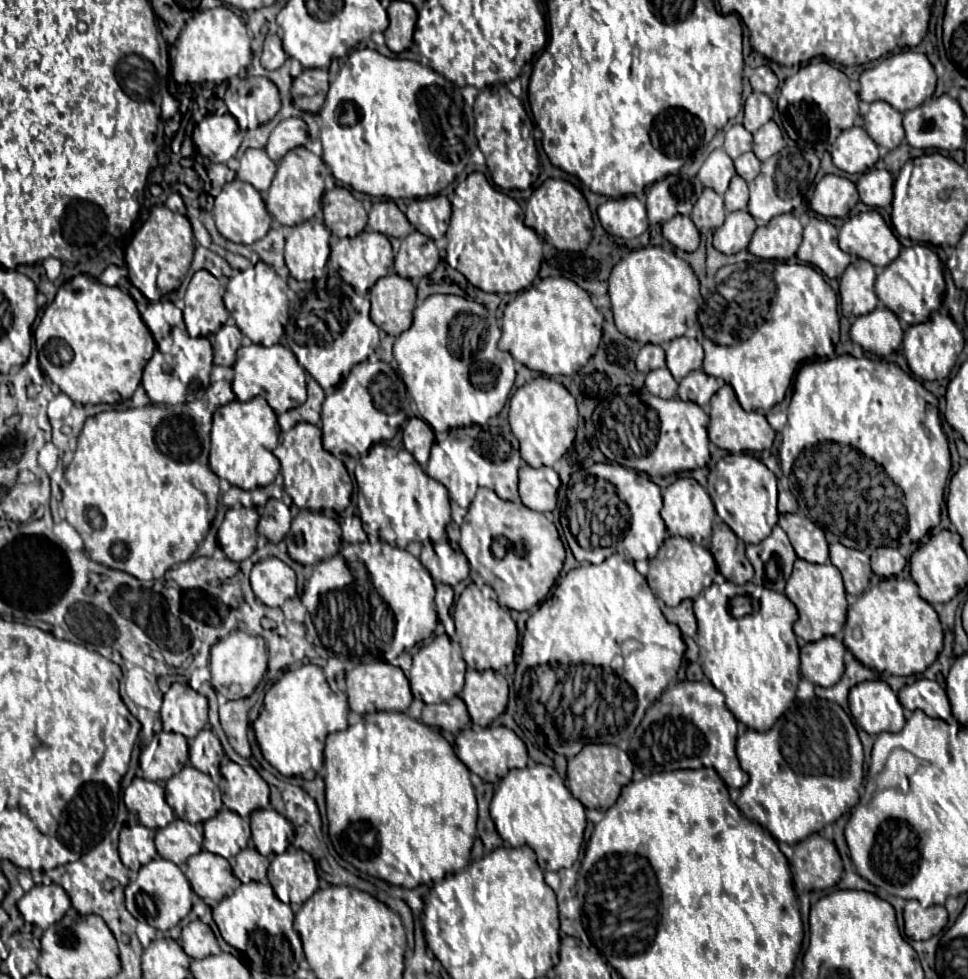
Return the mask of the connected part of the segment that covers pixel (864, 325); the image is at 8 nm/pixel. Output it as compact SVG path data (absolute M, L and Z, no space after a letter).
M875 308L873 312L859 316L851 326L851 340L865 352L875 356L887 356L901 346L903 328L899 318L887 308Z

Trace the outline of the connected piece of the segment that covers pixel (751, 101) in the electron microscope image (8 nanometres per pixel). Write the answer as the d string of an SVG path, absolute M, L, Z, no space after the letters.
M753 92L747 100L745 100L745 118L743 118L743 126L749 132L759 130L765 122L769 122L773 118L773 102L769 96L761 94L761 92Z

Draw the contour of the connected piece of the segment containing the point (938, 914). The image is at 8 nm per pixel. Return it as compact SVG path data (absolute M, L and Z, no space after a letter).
M909 900L903 910L903 920L909 940L929 940L947 926L947 910L943 906L921 908L915 900Z

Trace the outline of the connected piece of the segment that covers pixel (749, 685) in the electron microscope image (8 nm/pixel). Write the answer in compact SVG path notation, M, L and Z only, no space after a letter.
M730 581L712 584L707 590L703 590L695 602L693 602L693 612L699 624L697 632L697 646L699 646L699 664L705 672L705 676L711 680L711 684L725 694L725 706L727 710L743 722L747 728L765 732L771 730L771 726L787 712L791 702L795 700L795 692L801 680L801 670L799 670L799 644L797 636L793 632L793 622L797 620L797 608L795 604L785 596L775 590L763 588L761 594L757 596L757 604L747 616L735 618L731 612L729 601L732 597L743 594L743 587Z

